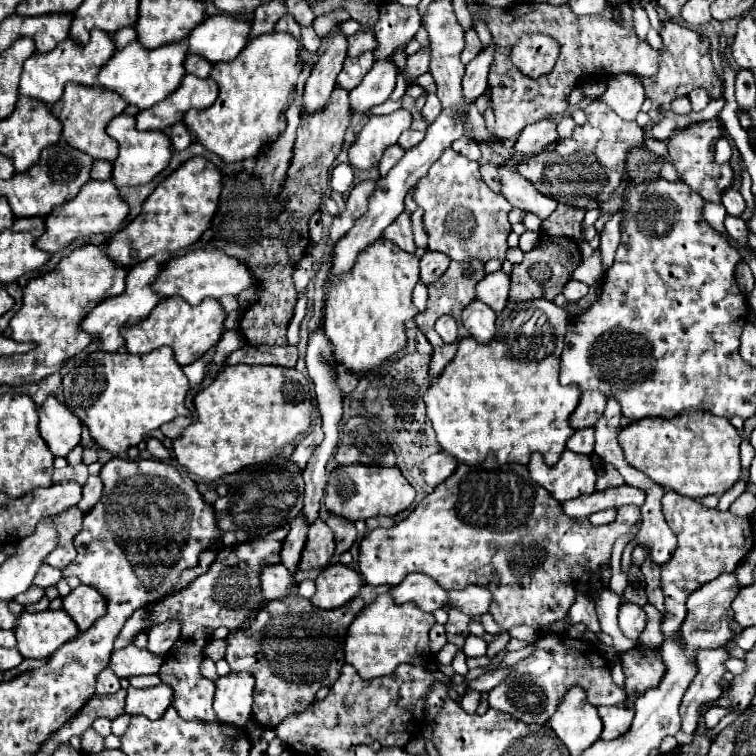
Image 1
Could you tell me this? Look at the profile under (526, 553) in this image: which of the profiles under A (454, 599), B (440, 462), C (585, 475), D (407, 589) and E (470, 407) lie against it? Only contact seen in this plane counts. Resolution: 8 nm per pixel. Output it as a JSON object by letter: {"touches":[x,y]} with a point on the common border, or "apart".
{"A":{"touches":[477,585]},"B":{"touches":[445,479]},"C":{"touches":[542,485]},"D":{"touches":[421,573]},"E":{"touches":[511,462]}}

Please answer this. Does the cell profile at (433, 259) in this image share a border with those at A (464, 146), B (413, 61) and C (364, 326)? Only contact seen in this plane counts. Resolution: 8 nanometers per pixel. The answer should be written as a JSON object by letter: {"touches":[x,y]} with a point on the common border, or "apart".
{"A":"apart","B":"apart","C":{"touches":[419,269]}}

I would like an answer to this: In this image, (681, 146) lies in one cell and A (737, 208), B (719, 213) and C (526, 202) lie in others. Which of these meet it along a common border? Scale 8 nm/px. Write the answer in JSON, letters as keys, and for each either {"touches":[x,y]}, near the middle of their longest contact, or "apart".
{"A":{"touches":[723,192]},"B":{"touches":[714,201]},"C":"apart"}

